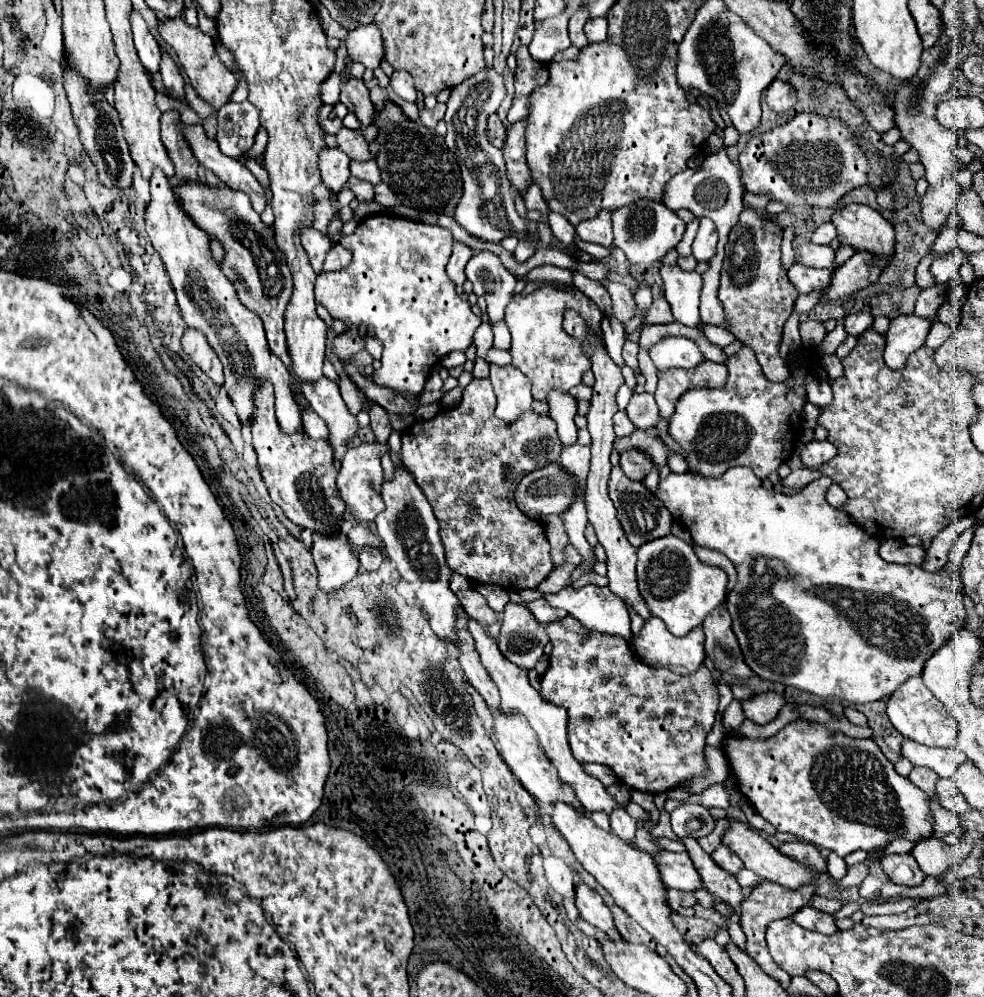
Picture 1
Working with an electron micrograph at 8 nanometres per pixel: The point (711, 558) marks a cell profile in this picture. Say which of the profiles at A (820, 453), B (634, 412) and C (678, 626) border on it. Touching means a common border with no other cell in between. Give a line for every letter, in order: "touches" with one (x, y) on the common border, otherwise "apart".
A: apart
B: apart
C: touches (712, 564)

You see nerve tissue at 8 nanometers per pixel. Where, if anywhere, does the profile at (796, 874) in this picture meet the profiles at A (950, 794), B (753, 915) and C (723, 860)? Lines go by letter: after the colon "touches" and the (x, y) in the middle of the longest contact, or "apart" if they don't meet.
A: apart
B: touches (784, 886)
C: touches (735, 854)

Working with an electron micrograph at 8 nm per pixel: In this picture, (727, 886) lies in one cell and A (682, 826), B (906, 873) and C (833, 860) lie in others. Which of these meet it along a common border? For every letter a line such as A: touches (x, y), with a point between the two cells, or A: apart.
A: touches (689, 836)
B: apart
C: apart

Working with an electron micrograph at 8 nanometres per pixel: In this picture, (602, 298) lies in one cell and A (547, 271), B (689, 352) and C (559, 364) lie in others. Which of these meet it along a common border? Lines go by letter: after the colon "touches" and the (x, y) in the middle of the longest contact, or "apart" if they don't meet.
A: touches (572, 276)
B: apart
C: touches (591, 300)

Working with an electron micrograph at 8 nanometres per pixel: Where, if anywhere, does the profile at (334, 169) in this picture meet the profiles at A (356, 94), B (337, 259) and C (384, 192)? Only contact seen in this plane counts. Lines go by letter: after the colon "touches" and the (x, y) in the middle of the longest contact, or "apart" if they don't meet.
A: apart
B: apart
C: apart

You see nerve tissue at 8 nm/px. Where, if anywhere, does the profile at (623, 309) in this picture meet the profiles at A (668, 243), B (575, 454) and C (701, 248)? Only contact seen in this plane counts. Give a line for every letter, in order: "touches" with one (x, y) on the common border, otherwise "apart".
A: apart
B: apart
C: apart

